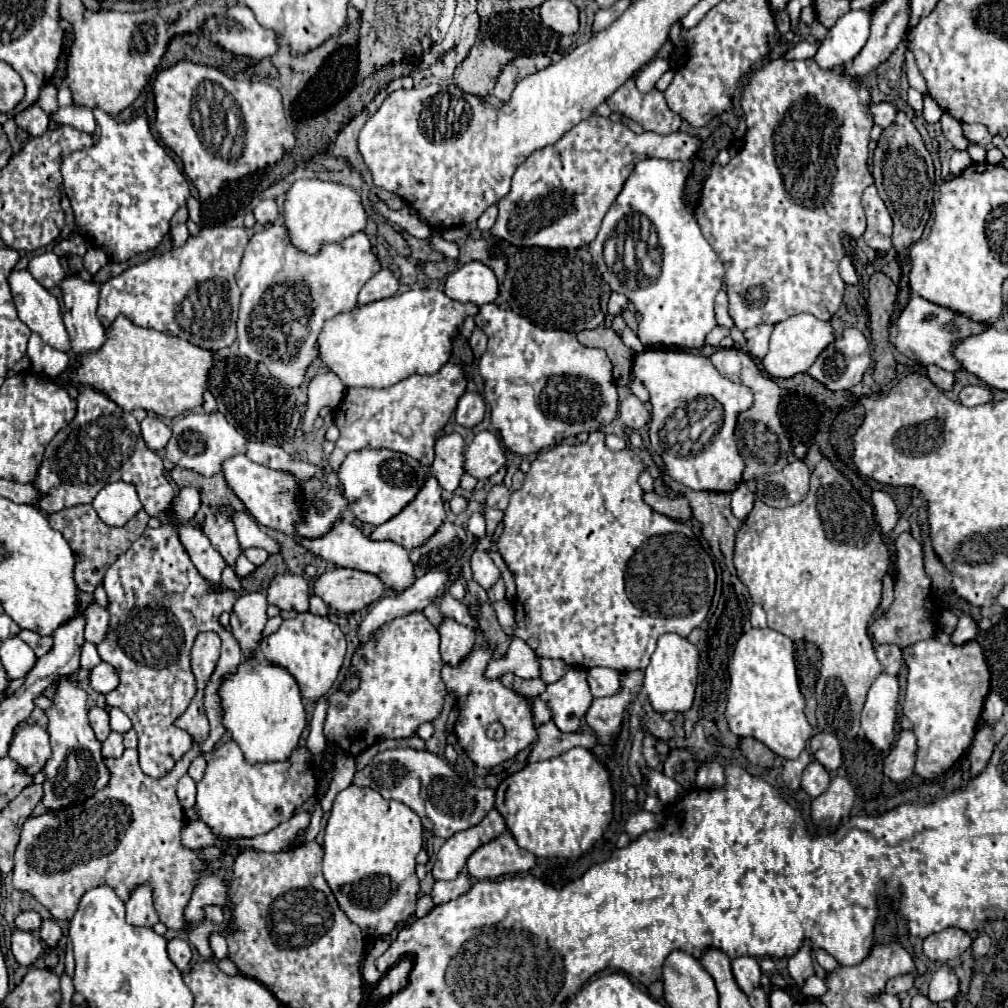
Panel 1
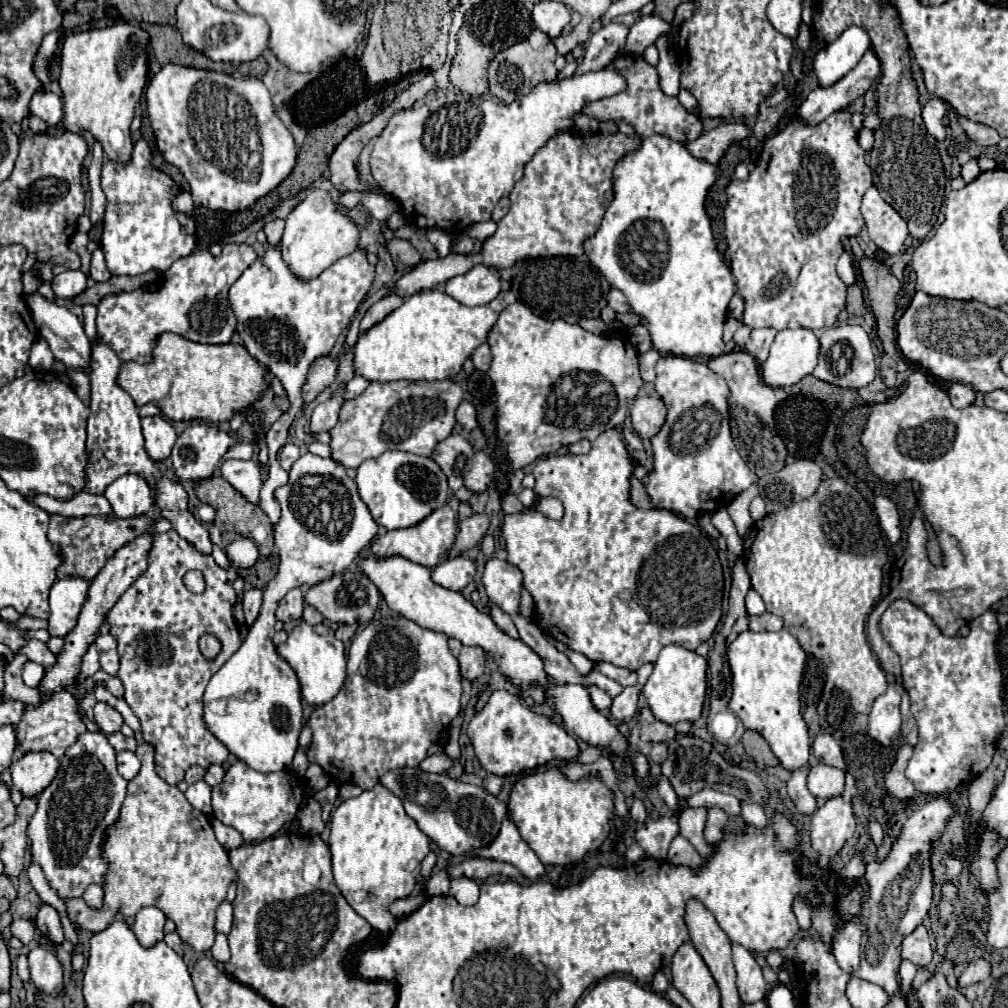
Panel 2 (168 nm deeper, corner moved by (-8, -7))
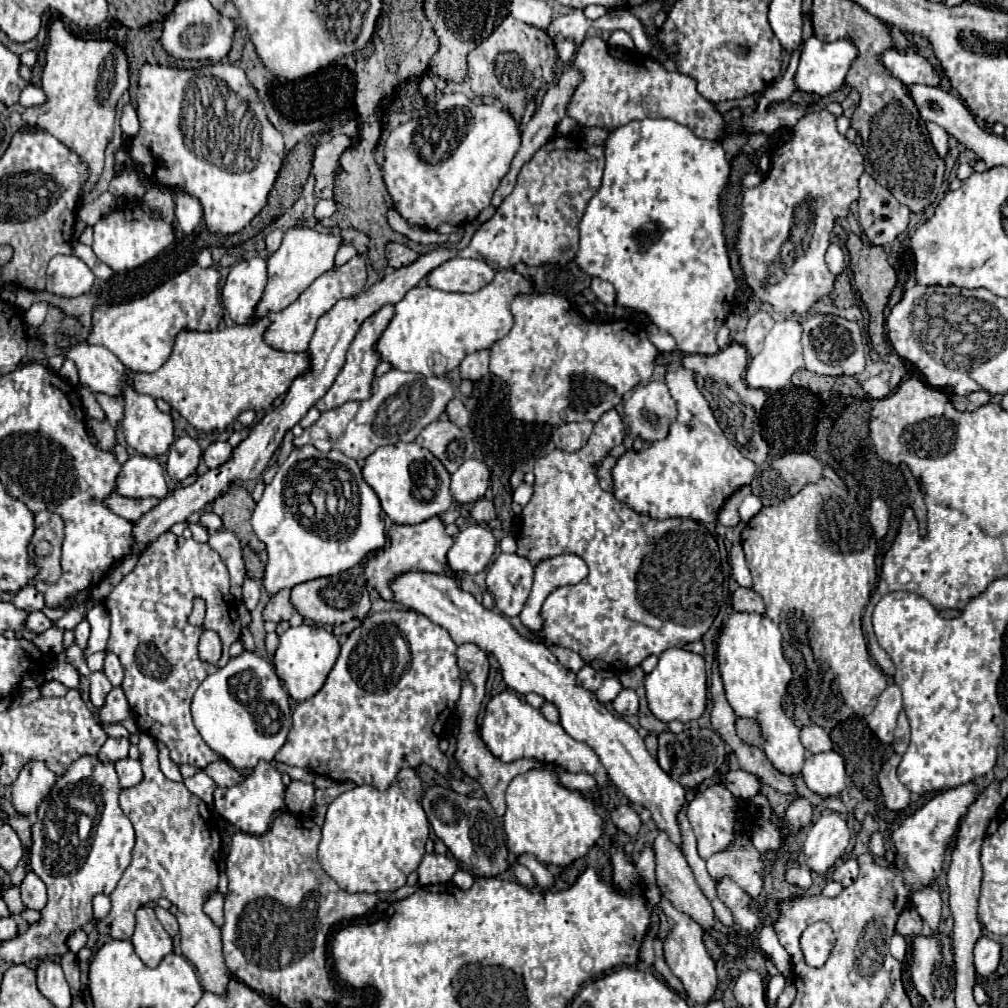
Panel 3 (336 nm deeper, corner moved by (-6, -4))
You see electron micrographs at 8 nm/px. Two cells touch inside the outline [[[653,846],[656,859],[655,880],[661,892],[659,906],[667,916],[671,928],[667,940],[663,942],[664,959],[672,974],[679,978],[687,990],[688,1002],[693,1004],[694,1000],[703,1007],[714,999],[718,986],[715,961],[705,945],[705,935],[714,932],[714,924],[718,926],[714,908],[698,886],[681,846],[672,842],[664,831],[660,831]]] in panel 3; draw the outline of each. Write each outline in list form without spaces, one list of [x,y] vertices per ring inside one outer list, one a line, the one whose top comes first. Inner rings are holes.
[[[660,831],[660,834],[653,841],[653,846],[656,859],[655,880],[661,892],[661,897],[670,901],[673,908],[678,909],[679,912],[684,912],[684,914],[690,916],[694,922],[697,922],[702,927],[706,934],[712,934],[714,924],[718,926],[714,908],[700,886],[698,886],[692,868],[688,865],[684,853],[682,853],[681,846],[672,842],[667,832],[664,831]]]
[[[661,897],[659,906],[662,908],[664,915],[667,916],[667,921],[671,928],[667,940],[663,942],[666,964],[668,964],[672,974],[679,978],[685,990],[687,990],[686,999],[688,1002],[693,1004],[692,1000],[694,1000],[696,1004],[701,1004],[700,1007],[703,1007],[714,999],[714,993],[718,986],[715,961],[712,955],[708,953],[708,950],[706,950],[706,933],[690,916],[673,908],[672,903],[663,897]]]

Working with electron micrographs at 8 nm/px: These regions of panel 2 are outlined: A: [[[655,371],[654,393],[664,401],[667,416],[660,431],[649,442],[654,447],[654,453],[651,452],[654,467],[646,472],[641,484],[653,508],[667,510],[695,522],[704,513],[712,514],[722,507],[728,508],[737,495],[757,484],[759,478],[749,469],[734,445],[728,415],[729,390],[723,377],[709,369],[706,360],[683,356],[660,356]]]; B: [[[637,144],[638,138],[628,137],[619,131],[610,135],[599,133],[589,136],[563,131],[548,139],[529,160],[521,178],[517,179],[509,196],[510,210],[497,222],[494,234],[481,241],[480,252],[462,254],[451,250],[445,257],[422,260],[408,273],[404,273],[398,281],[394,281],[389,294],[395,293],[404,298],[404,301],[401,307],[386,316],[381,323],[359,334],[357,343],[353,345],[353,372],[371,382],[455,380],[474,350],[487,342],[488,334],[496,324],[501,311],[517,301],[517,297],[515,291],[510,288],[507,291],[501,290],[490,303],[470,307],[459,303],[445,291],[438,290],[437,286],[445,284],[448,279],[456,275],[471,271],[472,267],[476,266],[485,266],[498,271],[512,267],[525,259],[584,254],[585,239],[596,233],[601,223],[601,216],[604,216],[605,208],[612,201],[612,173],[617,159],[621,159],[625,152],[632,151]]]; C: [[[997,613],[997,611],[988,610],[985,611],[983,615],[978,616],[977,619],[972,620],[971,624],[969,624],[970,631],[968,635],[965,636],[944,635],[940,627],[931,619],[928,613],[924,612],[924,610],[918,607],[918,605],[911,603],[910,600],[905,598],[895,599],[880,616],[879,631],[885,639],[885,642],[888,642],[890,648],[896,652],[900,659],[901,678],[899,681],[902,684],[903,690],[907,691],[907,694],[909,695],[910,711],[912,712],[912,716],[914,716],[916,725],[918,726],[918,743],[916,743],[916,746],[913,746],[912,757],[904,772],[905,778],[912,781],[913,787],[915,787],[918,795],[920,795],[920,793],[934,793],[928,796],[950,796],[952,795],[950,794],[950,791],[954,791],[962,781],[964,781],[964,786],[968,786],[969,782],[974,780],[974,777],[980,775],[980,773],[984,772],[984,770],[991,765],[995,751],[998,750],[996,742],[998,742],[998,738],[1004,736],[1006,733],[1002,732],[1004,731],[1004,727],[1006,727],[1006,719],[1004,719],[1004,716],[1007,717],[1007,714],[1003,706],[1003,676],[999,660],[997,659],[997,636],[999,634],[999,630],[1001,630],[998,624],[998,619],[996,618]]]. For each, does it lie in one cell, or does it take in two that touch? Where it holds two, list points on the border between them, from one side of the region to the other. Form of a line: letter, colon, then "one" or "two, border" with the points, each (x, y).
A: one
B: two, border (436, 288), (418, 290), (404, 298)
C: one

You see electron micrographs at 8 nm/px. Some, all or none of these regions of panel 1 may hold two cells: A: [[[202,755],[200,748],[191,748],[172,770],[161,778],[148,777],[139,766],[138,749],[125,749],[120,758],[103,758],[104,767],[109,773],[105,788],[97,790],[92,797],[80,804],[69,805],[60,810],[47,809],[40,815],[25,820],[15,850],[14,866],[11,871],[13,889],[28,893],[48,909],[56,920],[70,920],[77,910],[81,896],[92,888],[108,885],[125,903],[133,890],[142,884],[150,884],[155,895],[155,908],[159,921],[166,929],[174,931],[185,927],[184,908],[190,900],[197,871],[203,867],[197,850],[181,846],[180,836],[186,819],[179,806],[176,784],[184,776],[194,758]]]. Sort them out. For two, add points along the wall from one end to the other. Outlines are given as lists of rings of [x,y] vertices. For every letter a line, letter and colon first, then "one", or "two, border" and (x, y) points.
A: one

